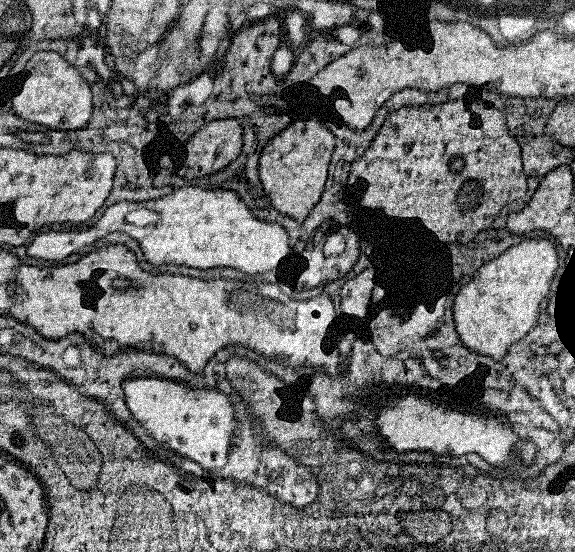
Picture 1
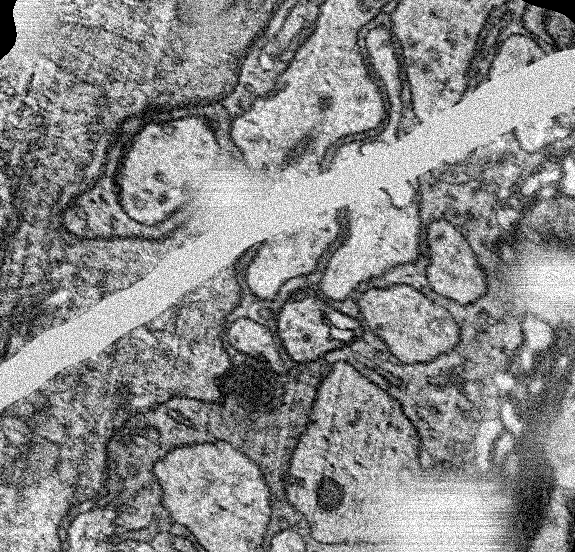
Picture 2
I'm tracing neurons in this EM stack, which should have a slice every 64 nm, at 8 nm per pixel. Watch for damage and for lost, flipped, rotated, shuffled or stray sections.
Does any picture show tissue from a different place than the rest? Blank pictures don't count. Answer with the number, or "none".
none

